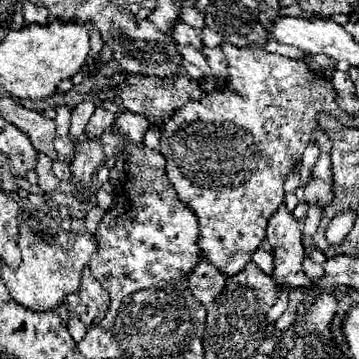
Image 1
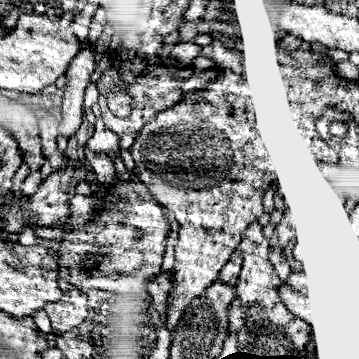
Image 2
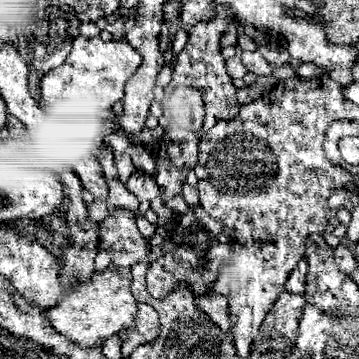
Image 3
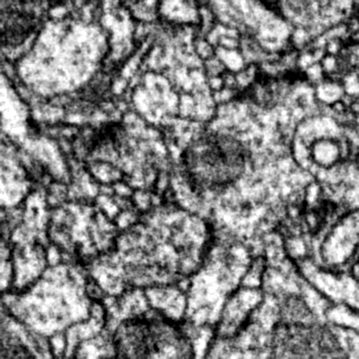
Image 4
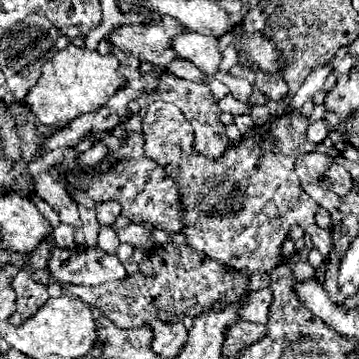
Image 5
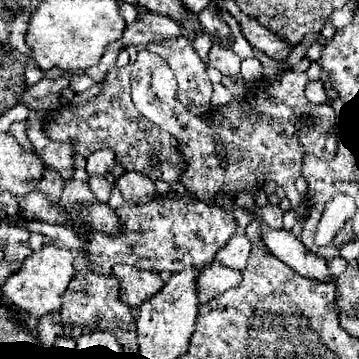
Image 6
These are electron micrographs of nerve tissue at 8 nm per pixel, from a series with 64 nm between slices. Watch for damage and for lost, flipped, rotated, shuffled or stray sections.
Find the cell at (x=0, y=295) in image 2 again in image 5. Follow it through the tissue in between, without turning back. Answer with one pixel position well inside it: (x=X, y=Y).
(x=62, y=331)

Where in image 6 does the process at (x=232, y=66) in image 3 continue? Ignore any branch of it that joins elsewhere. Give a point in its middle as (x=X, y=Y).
(x=225, y=60)

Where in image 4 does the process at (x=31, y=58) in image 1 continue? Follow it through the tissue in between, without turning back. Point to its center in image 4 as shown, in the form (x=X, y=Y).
(x=67, y=54)

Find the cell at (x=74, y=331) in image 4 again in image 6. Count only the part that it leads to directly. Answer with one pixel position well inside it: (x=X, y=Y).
(x=51, y=328)

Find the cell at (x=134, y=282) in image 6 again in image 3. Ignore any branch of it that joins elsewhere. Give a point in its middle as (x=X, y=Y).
(x=218, y=309)

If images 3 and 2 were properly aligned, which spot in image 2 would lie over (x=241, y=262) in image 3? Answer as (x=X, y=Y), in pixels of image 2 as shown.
(x=189, y=249)

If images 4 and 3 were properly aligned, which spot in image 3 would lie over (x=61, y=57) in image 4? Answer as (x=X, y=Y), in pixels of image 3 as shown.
(x=95, y=73)

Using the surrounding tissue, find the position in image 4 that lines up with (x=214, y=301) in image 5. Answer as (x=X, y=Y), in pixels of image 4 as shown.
(x=212, y=265)

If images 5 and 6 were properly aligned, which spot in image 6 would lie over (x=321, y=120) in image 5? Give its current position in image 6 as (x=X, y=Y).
(x=323, y=75)

